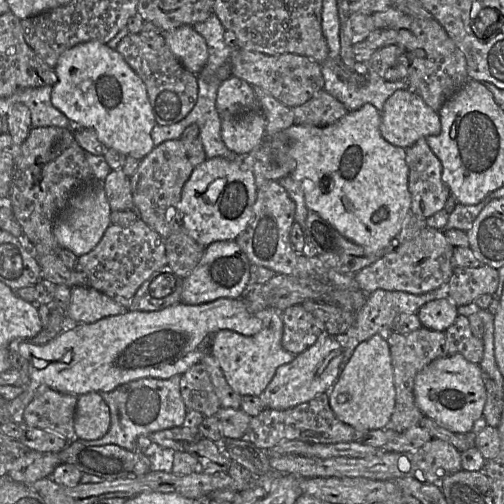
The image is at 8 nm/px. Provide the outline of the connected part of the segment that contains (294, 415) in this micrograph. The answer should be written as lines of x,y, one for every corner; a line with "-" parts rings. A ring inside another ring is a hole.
324,392
289,409
264,409
258,416
252,417
245,439
258,448
269,450
281,442
290,440
320,444
361,441
364,433
367,432
360,432
337,419
330,407
329,397

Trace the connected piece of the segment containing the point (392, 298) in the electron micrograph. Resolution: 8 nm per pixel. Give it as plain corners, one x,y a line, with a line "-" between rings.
448,283
438,289
424,294
413,294
404,291
387,291
377,289
373,293
368,294
366,302
362,308
355,313
355,321
353,325
343,335
337,335
338,339
342,338
343,360
341,370
344,368
348,360
351,358
355,348
363,341
369,339
375,334
385,334
392,332
391,327
394,319
402,313
417,313
425,303
447,297

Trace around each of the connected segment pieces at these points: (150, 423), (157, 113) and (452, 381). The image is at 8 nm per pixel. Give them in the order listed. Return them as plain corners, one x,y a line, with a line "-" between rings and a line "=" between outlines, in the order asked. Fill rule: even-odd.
180,376
168,379
141,378
116,387
109,392
98,392
110,410
108,432
97,440
79,440
87,446
115,444
129,451
138,450
137,440
151,433
182,427
187,408
180,394
=
129,33
115,50
145,84
157,124
172,125
190,113
198,99
198,75
188,71
173,55
163,35
141,36
139,33
=
459,353
437,358
417,373
413,392
423,415
454,433
470,432
475,421
483,416
486,402
483,372
478,364

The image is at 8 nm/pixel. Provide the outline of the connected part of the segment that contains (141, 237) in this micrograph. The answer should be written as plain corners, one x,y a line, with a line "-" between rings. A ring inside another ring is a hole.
138,219
128,227
111,223
95,248
78,258
72,271
82,276
82,285
77,286
92,287
127,309
143,282
166,265
165,239

